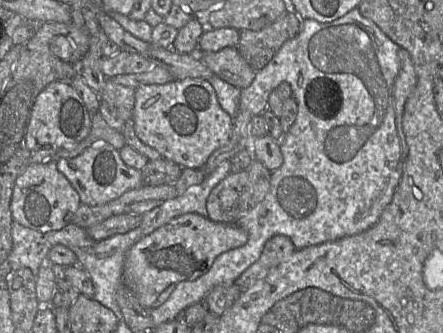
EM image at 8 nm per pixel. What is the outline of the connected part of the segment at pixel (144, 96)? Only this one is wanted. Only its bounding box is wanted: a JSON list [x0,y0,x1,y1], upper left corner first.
[133,78,234,169]

